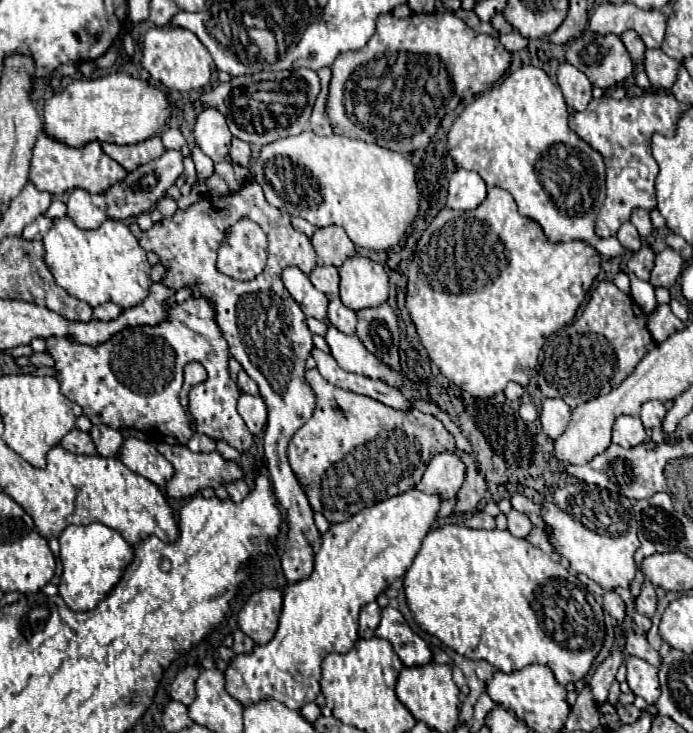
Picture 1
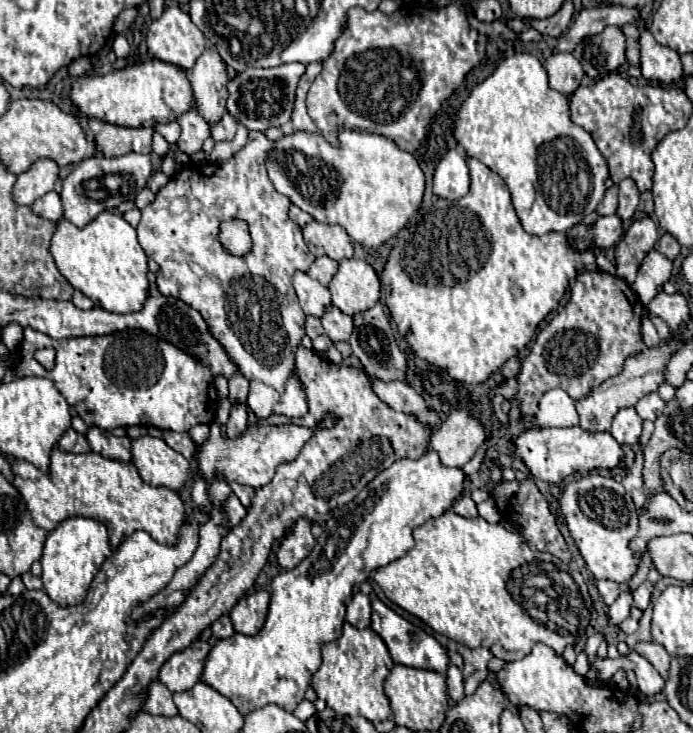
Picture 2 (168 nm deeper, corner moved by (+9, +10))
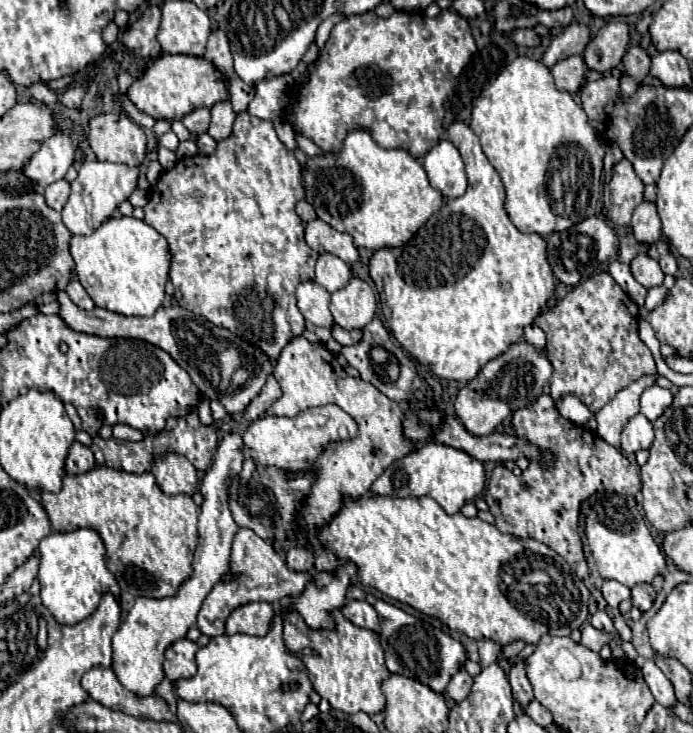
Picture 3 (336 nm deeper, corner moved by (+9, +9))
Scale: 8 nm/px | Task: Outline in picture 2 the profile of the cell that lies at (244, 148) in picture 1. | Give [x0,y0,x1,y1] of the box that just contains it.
[210,113,238,141]

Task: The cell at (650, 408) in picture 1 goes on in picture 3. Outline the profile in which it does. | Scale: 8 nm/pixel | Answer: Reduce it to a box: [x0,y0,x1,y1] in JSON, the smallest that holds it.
[640,386,674,422]

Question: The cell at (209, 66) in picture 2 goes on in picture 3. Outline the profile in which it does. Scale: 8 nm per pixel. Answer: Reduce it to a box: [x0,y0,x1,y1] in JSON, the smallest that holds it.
[204,30,234,78]

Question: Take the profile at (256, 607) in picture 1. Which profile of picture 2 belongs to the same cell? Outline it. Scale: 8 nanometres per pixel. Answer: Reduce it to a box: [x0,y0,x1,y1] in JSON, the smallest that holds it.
[230,589,270,635]

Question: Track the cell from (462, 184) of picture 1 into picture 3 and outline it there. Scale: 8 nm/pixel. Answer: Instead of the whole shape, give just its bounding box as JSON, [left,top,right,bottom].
[424,140,466,198]

